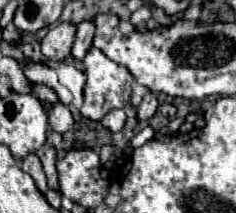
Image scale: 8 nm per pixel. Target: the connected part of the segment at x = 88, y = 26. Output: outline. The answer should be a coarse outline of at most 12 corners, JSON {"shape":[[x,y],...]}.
{"shape":[[93,22],[77,26],[71,56],[83,60],[91,48]]}

